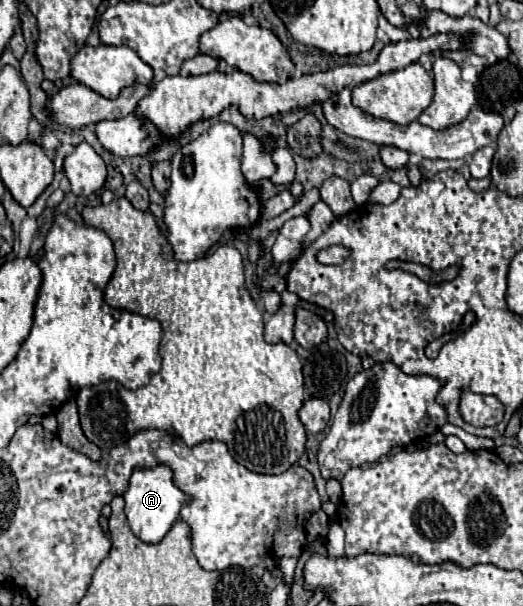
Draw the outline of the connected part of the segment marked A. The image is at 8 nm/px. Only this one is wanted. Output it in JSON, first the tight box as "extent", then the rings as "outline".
{"extent":[123,465,185,543],"outline":[[[155,465],[147,469],[137,467],[131,473],[129,487],[123,493],[123,499],[125,499],[125,515],[131,531],[145,543],[159,543],[173,527],[173,523],[179,519],[181,505],[185,503],[185,493],[179,487],[175,487],[173,473],[167,465]]]}

